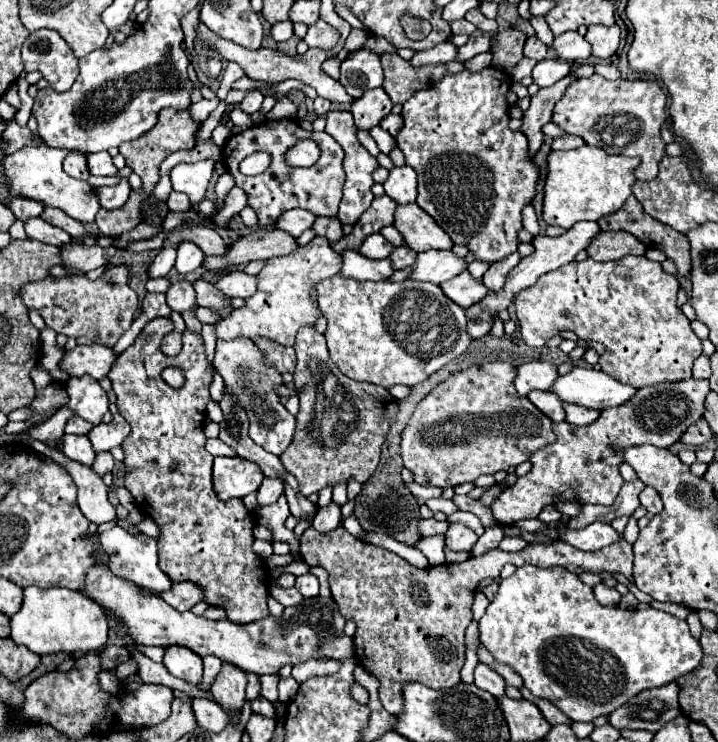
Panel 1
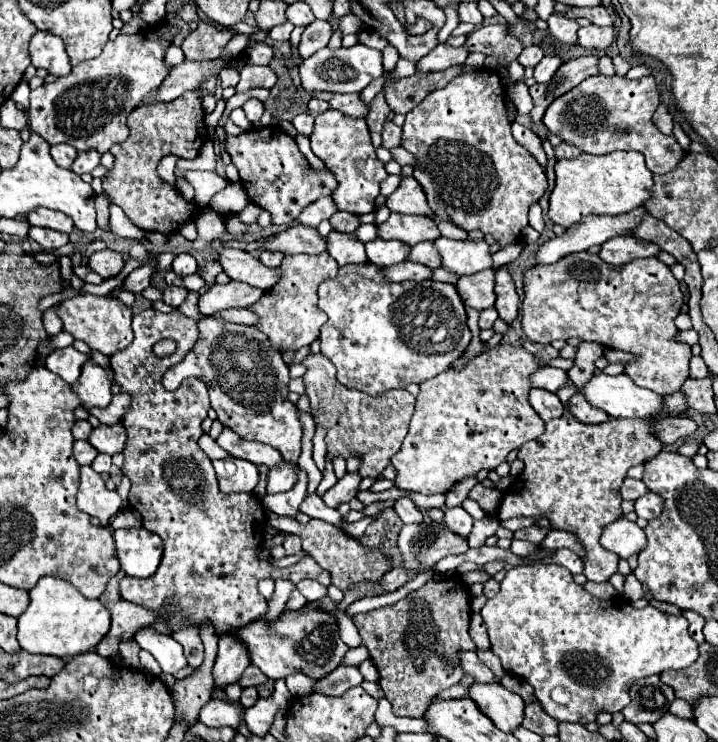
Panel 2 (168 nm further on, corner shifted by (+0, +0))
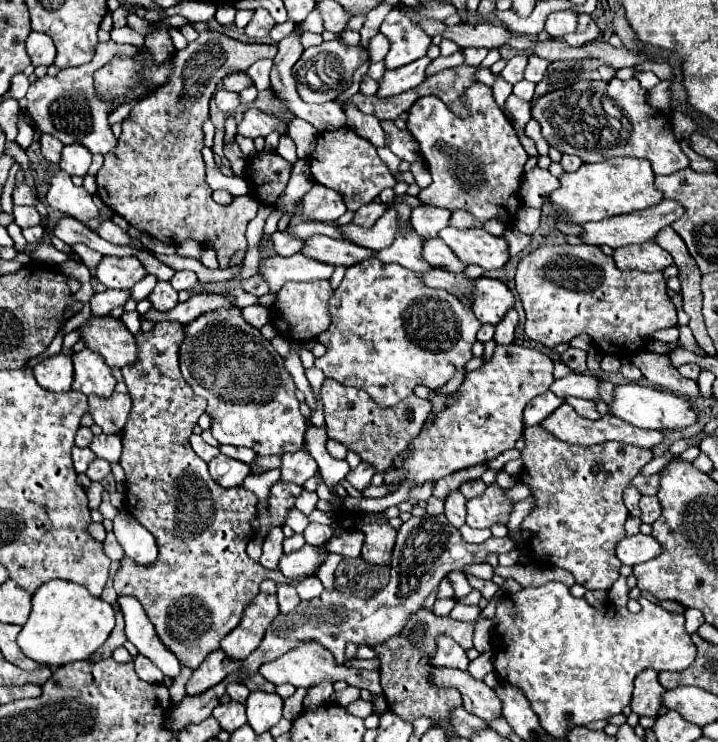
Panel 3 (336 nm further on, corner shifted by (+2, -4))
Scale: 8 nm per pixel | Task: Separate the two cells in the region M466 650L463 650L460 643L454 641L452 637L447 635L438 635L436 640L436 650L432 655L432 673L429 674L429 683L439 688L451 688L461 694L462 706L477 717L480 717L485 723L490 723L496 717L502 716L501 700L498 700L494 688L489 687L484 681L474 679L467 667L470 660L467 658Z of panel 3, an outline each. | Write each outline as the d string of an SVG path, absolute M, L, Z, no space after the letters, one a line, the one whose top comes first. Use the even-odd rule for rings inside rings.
M438 635L436 650L430 662L434 667L447 667L466 671L470 660L467 658L466 650L463 650L460 643L454 641L447 635Z
M433 666L428 680L435 687L451 688L460 693L463 708L483 719L485 723L502 716L502 703L498 700L494 688L482 680L474 679L467 670Z

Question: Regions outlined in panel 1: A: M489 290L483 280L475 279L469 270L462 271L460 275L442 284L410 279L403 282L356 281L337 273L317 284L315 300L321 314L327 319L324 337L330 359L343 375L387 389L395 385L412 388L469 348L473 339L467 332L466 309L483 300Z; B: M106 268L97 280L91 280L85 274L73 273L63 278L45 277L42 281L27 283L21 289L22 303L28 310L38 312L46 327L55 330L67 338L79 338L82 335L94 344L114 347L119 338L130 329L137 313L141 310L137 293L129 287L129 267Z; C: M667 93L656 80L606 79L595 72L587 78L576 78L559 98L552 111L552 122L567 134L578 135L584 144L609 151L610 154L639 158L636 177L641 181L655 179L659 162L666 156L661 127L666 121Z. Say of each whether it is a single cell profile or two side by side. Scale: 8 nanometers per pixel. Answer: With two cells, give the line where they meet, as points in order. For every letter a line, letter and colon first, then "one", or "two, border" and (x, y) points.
A: two, border (440, 284), (443, 293), (465, 310)
B: one
C: one

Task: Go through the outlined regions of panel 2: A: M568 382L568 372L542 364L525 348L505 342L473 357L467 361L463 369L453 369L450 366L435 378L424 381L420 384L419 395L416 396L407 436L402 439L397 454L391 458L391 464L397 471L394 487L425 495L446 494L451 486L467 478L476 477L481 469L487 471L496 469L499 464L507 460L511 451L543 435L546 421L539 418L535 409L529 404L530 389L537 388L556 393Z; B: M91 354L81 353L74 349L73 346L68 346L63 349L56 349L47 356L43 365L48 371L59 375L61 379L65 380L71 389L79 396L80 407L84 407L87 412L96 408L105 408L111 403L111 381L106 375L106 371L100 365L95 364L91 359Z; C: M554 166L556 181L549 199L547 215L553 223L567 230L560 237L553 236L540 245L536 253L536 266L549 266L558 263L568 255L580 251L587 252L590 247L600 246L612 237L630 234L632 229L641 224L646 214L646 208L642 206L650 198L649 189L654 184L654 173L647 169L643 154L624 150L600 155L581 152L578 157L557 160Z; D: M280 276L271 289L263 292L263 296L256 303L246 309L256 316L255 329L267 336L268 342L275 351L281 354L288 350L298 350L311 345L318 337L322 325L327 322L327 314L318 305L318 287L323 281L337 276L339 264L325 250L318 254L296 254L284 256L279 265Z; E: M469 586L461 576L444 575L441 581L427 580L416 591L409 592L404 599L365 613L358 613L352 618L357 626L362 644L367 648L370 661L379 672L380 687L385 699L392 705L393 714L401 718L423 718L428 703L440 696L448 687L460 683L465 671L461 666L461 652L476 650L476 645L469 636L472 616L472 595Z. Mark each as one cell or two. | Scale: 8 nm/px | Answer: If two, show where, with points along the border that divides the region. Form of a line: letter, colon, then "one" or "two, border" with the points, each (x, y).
A: two, border (542, 366), (539, 366), (527, 377), (527, 381), (532, 387)
B: two, border (92, 360), (88, 361), (81, 368), (77, 378), (70, 386)
C: two, border (641, 206), (639, 205), (634, 209), (616, 215), (590, 214), (583, 216), (567, 228)
D: one
E: one

